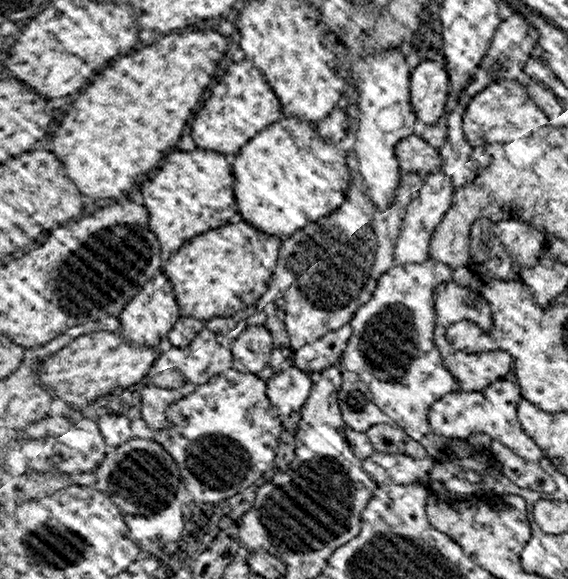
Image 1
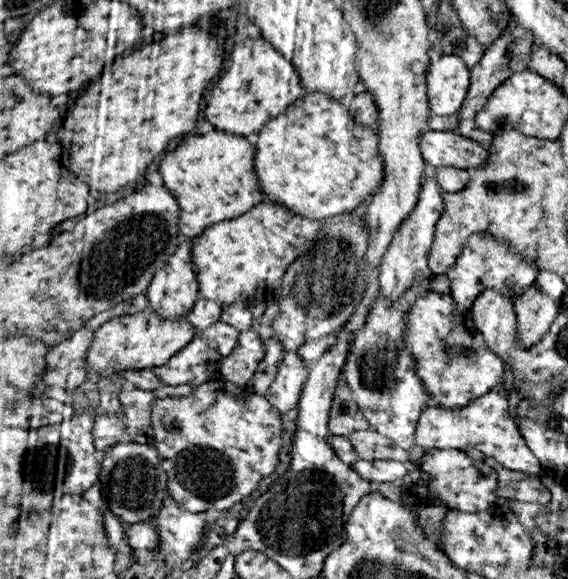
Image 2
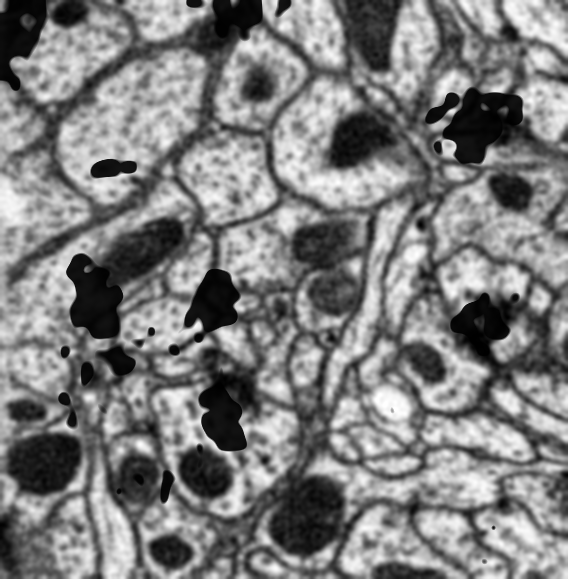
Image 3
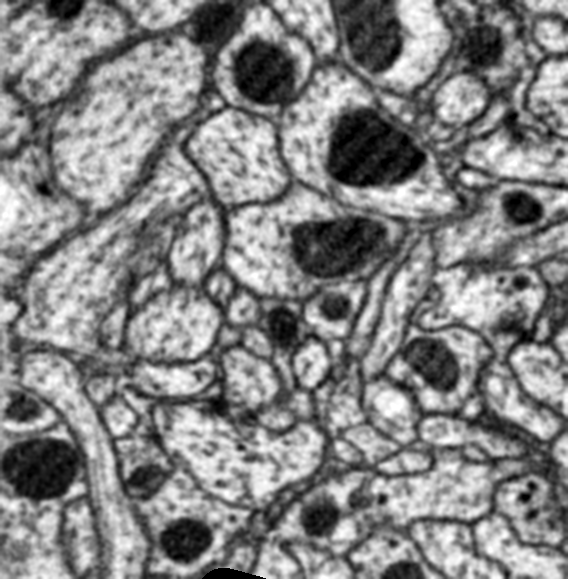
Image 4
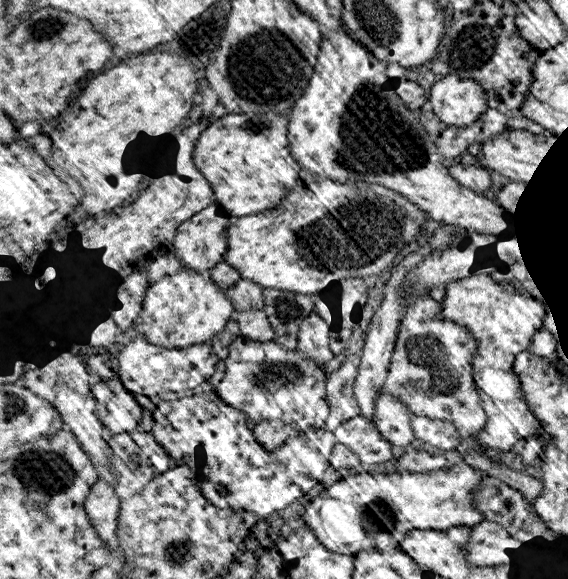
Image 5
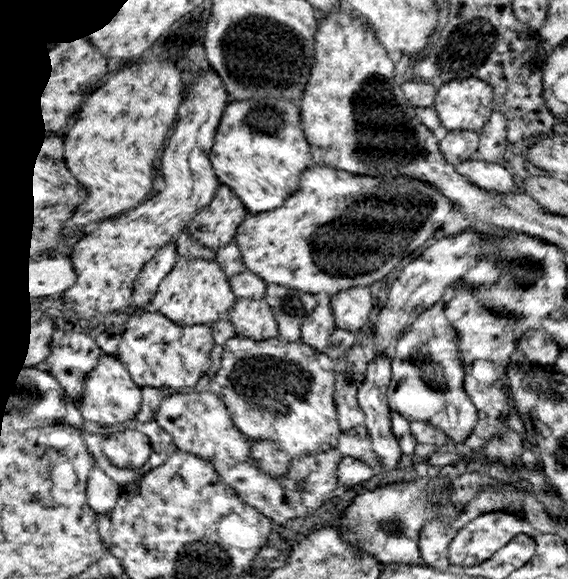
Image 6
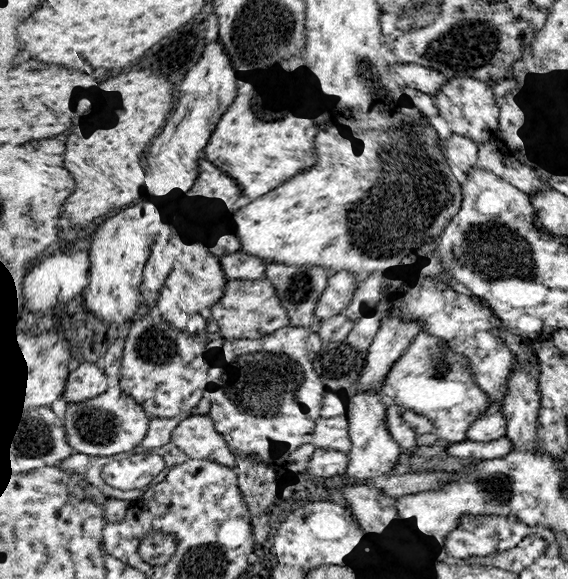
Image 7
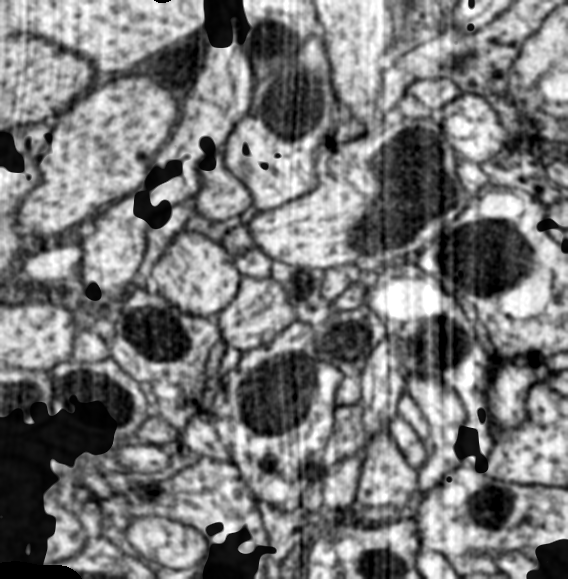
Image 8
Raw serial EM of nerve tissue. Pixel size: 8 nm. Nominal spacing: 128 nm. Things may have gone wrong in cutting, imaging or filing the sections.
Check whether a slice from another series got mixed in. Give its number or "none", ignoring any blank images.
none

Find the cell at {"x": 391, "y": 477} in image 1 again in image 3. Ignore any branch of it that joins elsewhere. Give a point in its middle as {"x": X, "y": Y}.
{"x": 393, "y": 465}

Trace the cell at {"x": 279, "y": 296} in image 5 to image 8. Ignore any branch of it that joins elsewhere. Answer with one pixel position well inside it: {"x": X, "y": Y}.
{"x": 305, "y": 283}

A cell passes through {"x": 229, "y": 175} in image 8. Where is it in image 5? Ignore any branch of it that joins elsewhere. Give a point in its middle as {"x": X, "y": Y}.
{"x": 203, "y": 242}

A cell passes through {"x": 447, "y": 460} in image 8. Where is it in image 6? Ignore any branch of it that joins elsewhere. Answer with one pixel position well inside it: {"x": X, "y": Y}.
{"x": 428, "y": 381}

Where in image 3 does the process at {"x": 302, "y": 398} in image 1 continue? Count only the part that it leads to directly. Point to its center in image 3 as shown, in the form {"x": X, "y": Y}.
{"x": 308, "y": 358}

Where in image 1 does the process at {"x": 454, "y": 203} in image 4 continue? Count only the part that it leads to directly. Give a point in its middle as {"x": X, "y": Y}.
{"x": 289, "y": 176}

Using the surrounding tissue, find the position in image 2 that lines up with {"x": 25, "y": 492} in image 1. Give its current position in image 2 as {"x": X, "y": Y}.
{"x": 12, "y": 501}

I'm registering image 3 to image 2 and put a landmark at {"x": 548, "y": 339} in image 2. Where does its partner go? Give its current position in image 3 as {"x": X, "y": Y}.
{"x": 534, "y": 345}

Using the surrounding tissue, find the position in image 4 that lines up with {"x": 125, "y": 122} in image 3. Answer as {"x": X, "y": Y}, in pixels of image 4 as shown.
{"x": 126, "y": 108}

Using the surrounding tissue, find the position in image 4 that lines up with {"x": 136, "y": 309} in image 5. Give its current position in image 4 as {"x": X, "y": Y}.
{"x": 137, "y": 315}

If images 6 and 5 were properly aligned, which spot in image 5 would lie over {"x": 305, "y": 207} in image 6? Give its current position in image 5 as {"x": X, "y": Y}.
{"x": 306, "y": 204}

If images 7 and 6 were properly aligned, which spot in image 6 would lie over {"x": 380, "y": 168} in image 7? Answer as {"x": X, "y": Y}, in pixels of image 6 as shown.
{"x": 373, "y": 190}

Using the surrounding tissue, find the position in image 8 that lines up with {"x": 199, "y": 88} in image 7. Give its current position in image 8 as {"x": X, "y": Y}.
{"x": 208, "y": 99}

